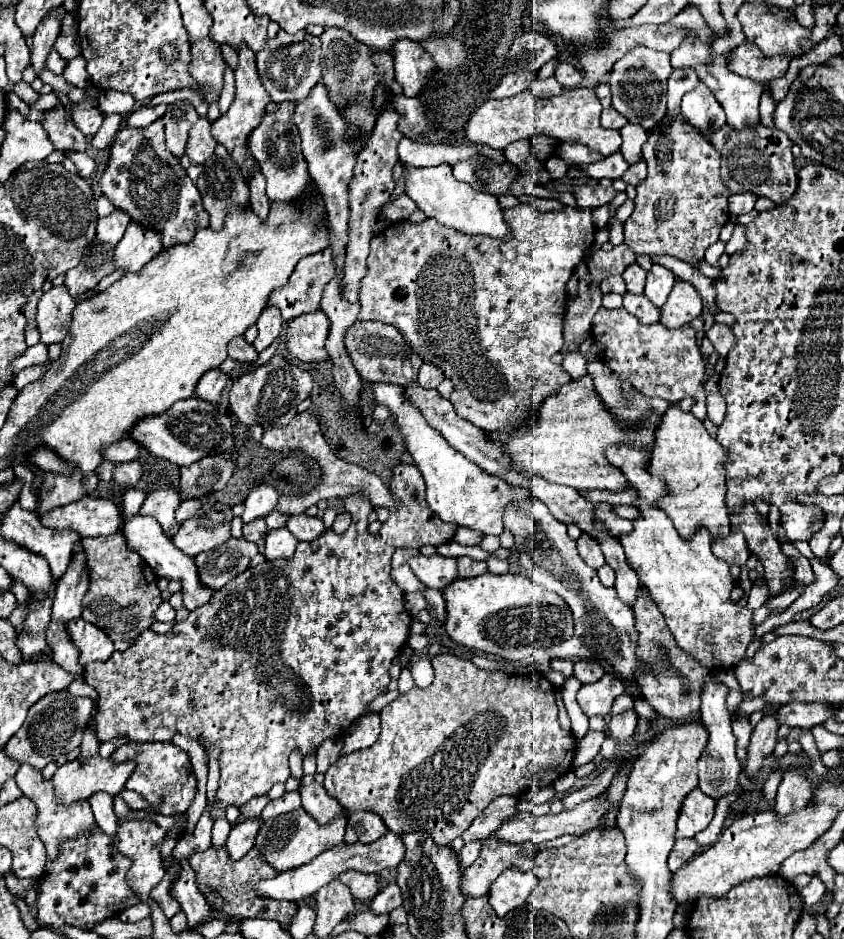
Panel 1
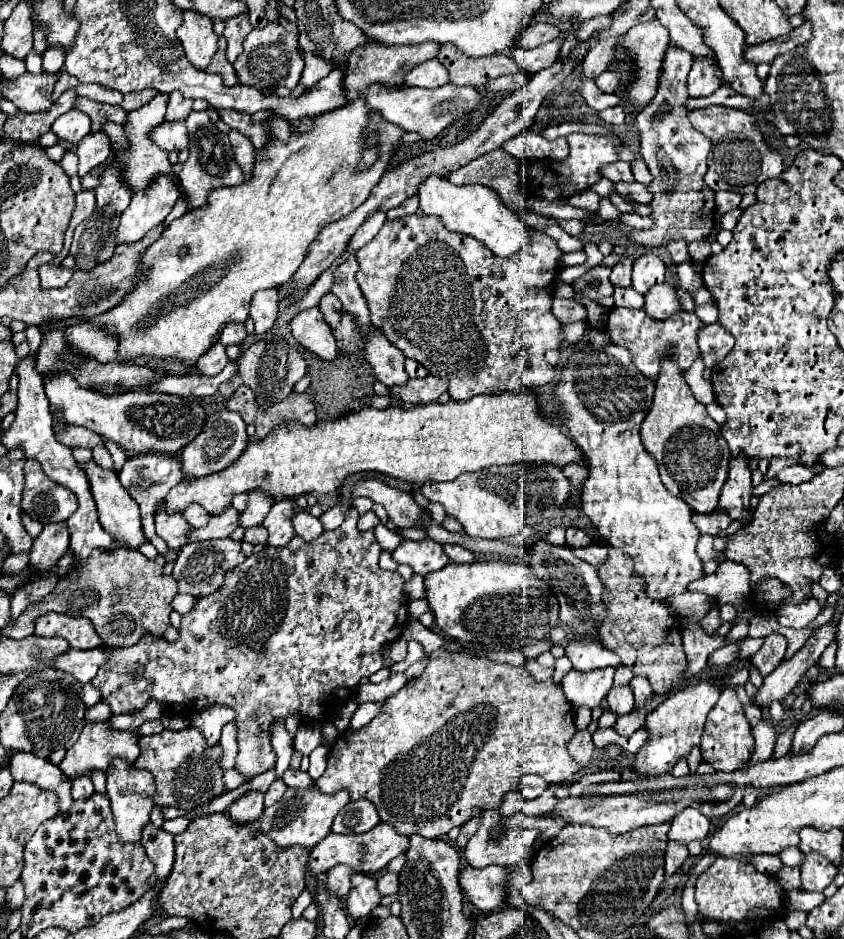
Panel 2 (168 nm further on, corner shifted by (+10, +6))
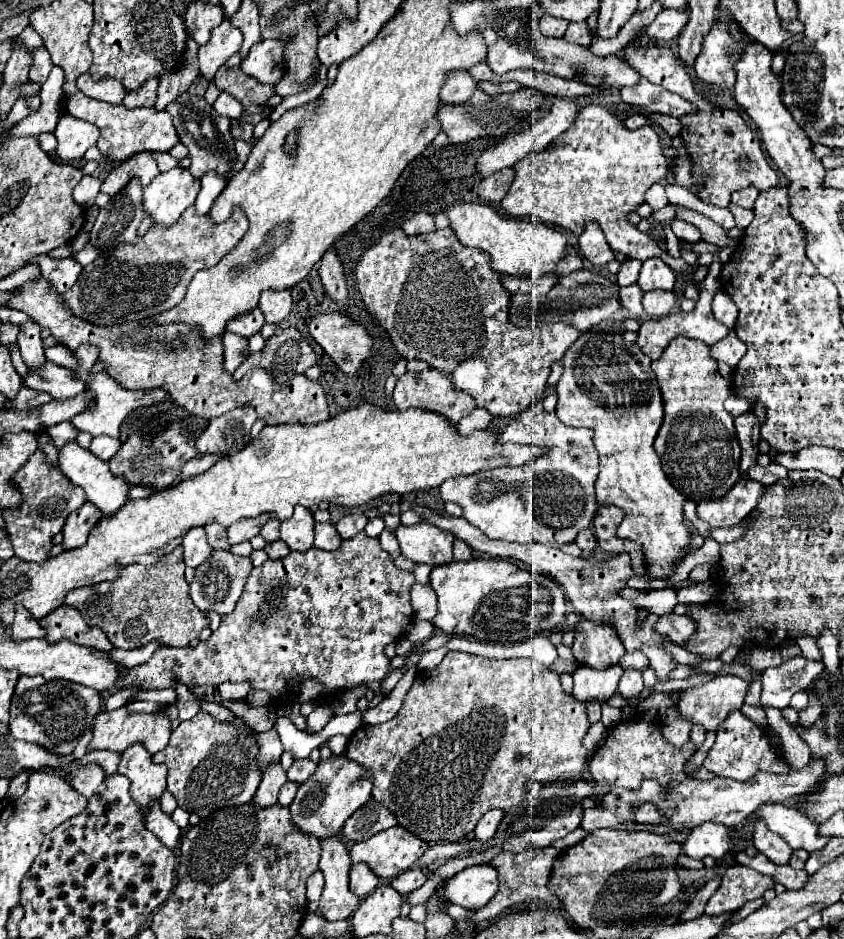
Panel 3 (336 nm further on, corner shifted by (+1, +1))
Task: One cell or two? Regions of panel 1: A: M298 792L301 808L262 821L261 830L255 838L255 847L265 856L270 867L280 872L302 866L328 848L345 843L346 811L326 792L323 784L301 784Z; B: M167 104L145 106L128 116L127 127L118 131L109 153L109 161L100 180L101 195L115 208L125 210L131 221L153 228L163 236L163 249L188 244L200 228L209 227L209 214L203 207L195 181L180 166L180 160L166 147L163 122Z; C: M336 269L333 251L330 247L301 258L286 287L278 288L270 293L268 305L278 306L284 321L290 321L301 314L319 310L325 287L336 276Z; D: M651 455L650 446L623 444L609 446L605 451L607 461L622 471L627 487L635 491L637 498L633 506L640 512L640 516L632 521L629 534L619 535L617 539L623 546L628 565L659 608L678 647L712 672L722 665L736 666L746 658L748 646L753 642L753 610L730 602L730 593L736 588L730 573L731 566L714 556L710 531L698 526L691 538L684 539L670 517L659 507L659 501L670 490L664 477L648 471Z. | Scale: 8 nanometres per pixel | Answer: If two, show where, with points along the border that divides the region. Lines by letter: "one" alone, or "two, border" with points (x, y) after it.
A: two, border (301, 807), (321, 823), (330, 821), (338, 813), (345, 813)
B: two, border (162, 117), (158, 117), (143, 127), (127, 127)
C: one
D: one

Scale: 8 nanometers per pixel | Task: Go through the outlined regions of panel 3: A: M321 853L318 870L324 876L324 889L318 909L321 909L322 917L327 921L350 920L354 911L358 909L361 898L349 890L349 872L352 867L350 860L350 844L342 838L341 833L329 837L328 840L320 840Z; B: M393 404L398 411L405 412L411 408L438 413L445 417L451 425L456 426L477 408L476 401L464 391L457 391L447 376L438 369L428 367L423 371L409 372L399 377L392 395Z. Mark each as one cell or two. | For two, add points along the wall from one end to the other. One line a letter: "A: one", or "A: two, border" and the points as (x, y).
A: one
B: one

